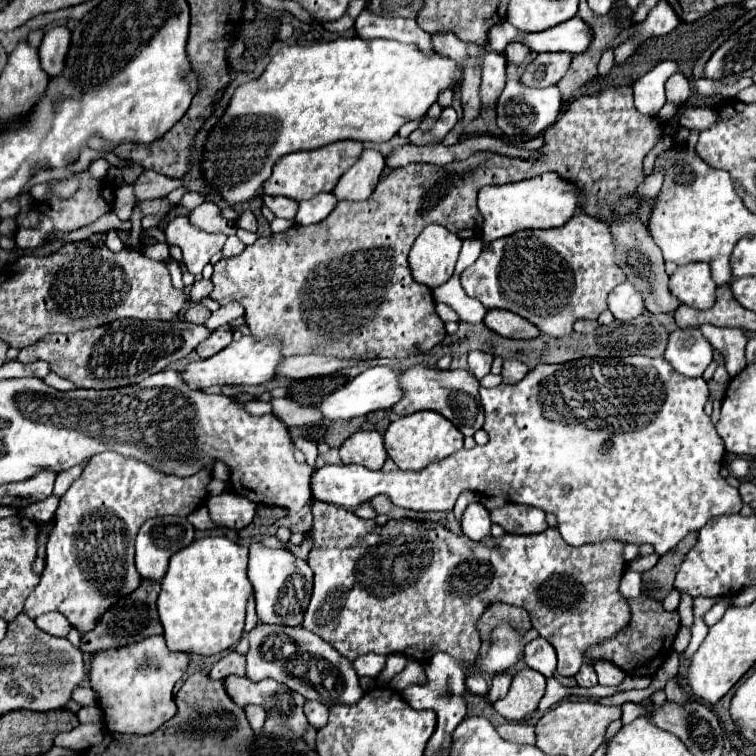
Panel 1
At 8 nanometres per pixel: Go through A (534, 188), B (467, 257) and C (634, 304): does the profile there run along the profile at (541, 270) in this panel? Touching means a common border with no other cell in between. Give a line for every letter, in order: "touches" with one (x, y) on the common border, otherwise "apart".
A: touches (534, 228)
B: touches (472, 264)
C: touches (611, 291)

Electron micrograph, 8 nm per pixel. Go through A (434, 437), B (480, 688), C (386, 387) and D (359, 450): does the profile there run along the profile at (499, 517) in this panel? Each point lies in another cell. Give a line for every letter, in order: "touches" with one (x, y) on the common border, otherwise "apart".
A: apart
B: apart
C: apart
D: apart

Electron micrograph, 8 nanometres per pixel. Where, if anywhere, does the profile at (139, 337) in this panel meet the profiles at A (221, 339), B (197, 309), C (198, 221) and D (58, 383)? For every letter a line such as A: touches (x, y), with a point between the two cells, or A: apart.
A: touches (203, 341)
B: touches (193, 322)
C: apart
D: touches (65, 378)

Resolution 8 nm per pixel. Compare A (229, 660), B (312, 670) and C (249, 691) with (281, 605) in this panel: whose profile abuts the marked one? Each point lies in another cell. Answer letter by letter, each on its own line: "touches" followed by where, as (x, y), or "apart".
A: apart
B: touches (279, 624)
C: apart

